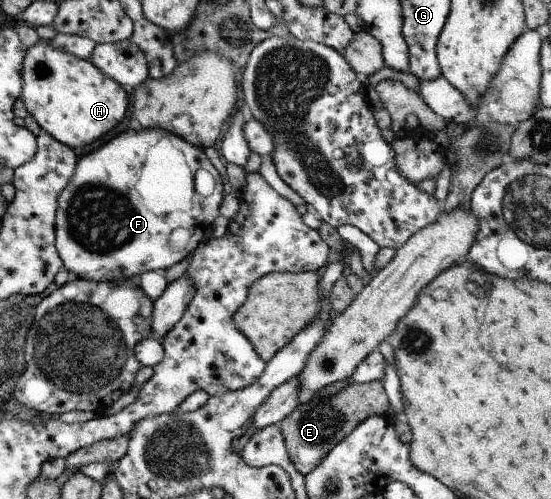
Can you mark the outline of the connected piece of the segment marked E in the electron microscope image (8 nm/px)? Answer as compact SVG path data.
M373 380L368 383L352 383L351 385L343 388L339 393L333 396L323 396L323 394L314 394L311 398L303 398L301 402L287 415L282 422L282 434L285 438L287 452L291 462L295 465L297 470L307 476L312 470L315 470L319 464L323 462L328 452L335 448L345 436L349 436L360 422L363 422L367 416L373 414L385 414L390 416L389 399L385 392L385 387L381 380Z

